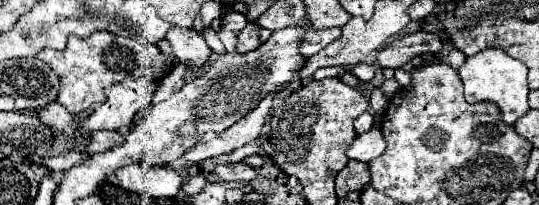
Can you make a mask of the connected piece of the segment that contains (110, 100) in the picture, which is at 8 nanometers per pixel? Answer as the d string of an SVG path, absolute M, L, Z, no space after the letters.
M143 74L139 78L125 78L123 82L105 88L107 100L101 106L97 106L95 112L87 120L81 120L81 132L83 134L79 136L79 140L85 144L87 134L93 132L93 130L119 130L119 128L131 124L131 120L135 118L135 114L141 112L145 106L149 106L153 102L157 84L159 82L157 82L157 78L153 74Z

